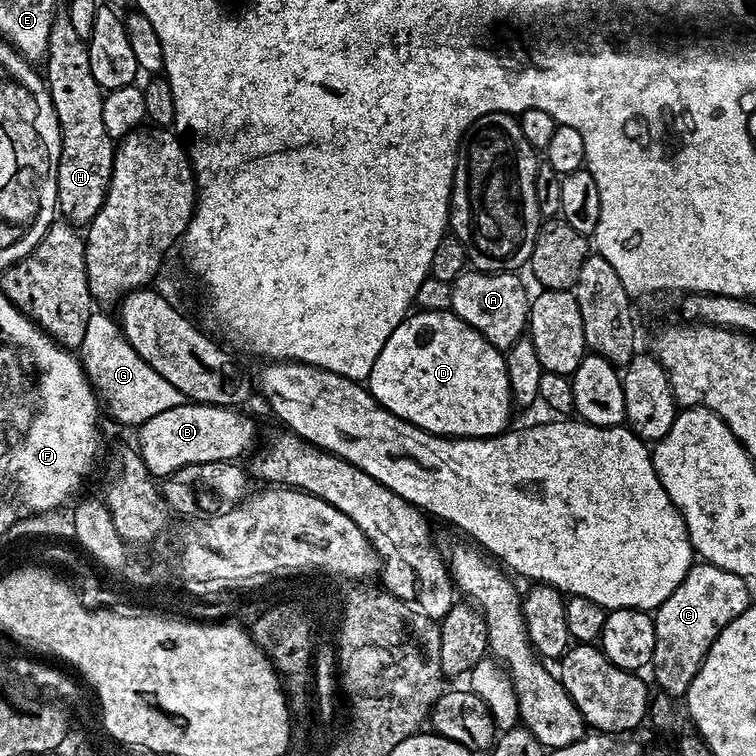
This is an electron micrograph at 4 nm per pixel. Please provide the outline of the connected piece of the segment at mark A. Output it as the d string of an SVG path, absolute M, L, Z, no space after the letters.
M465 270L455 281L450 284L452 290L451 311L456 313L462 322L466 322L484 336L488 344L492 344L499 350L506 350L514 346L514 342L525 335L528 327L528 305L530 303L530 292L524 289L524 284L519 280L516 272L477 272Z

